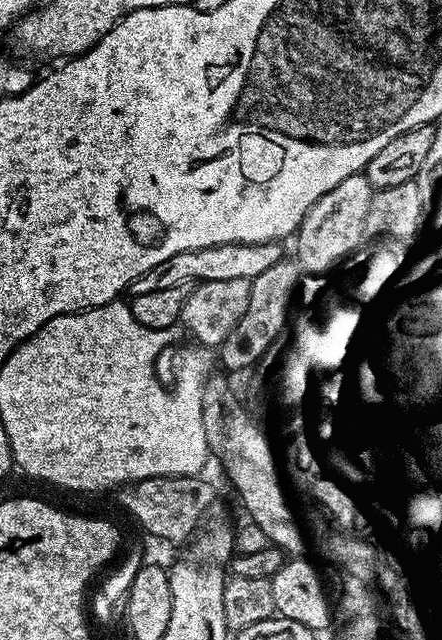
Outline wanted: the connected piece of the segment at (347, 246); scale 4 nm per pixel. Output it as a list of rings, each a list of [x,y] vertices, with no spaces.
[[[363,173],[351,174],[346,176],[346,180],[334,184],[334,188],[330,188],[330,192],[322,195],[306,212],[306,216],[301,220],[300,226],[296,229],[294,235],[294,243],[296,242],[296,255],[294,255],[294,258],[305,275],[323,274],[331,271],[333,269],[331,266],[335,262],[342,261],[359,244],[360,237],[365,237],[364,221],[366,220],[366,212],[370,208],[373,193],[374,187],[369,184]]]

